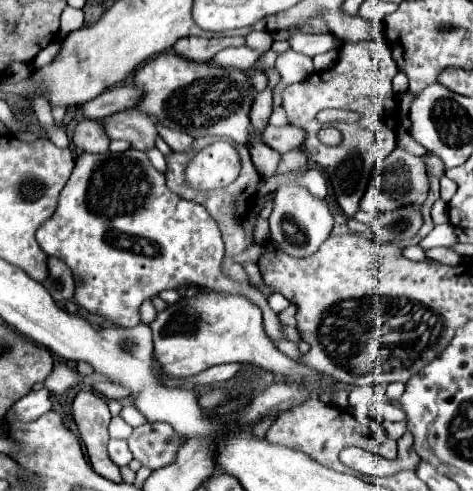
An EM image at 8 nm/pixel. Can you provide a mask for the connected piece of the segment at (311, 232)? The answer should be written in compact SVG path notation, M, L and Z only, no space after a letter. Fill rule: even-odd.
M281 184L275 190L275 208L269 216L271 222L271 240L285 252L291 254L295 258L307 258L311 254L315 254L315 250L319 250L319 246L329 238L331 230L333 230L333 216L327 208L327 204L319 198L315 198L313 194L309 194L309 190L301 188L301 186L289 186L289 184Z

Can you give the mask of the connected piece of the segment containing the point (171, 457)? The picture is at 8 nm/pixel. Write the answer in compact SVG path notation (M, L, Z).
M147 422L135 428L127 442L133 458L149 470L159 470L175 462L175 454L183 444L179 434L163 422Z

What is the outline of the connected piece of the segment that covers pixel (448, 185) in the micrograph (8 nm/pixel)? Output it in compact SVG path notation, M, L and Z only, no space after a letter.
M443 176L443 178L441 178L441 200L443 200L443 202L449 202L449 200L453 198L455 190L457 190L455 182L451 182L447 176Z

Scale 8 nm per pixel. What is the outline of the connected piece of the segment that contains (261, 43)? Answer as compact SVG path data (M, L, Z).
M251 32L249 36L245 36L245 46L259 50L259 54L271 50L271 44L273 44L273 36L269 32Z

